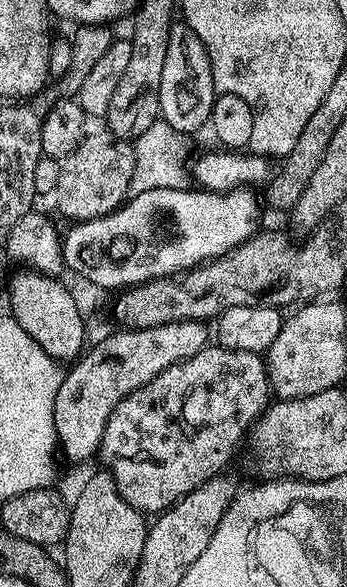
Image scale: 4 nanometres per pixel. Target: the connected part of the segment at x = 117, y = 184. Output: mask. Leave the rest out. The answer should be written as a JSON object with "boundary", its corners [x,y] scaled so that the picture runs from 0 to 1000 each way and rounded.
{"boundary":[[[308,223],[256,225],[236,245],[173,276],[156,341],[176,366],[199,370],[199,378],[216,380],[326,363],[372,334],[386,281],[389,252],[372,242],[340,237]]]}

